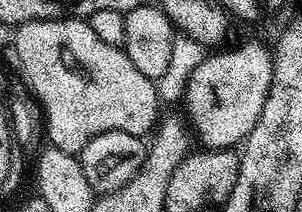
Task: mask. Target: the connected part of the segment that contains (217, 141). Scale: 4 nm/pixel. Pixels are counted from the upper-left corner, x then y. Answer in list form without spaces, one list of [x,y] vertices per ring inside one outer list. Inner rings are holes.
[[[247,42],[237,50],[227,49],[208,53],[203,62],[193,68],[185,85],[188,118],[186,121],[189,123],[194,137],[196,134],[203,141],[202,145],[208,150],[230,150],[238,147],[247,139],[253,124],[257,124],[257,116],[261,116],[261,108],[265,108],[265,96],[269,92],[271,83],[273,54],[268,47],[266,50],[259,42]]]

